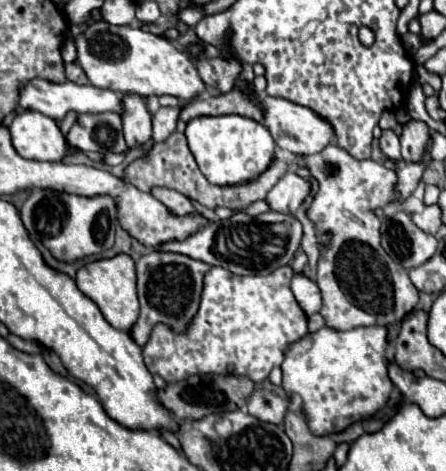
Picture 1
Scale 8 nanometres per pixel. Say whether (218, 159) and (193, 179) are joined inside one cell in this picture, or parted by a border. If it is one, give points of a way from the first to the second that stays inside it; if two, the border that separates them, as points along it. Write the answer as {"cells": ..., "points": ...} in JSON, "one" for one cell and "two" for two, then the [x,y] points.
{"cells":"two","points":[[185,136],[188,147],[200,171],[210,183],[214,185],[237,185],[241,182],[251,181],[253,178]]}

